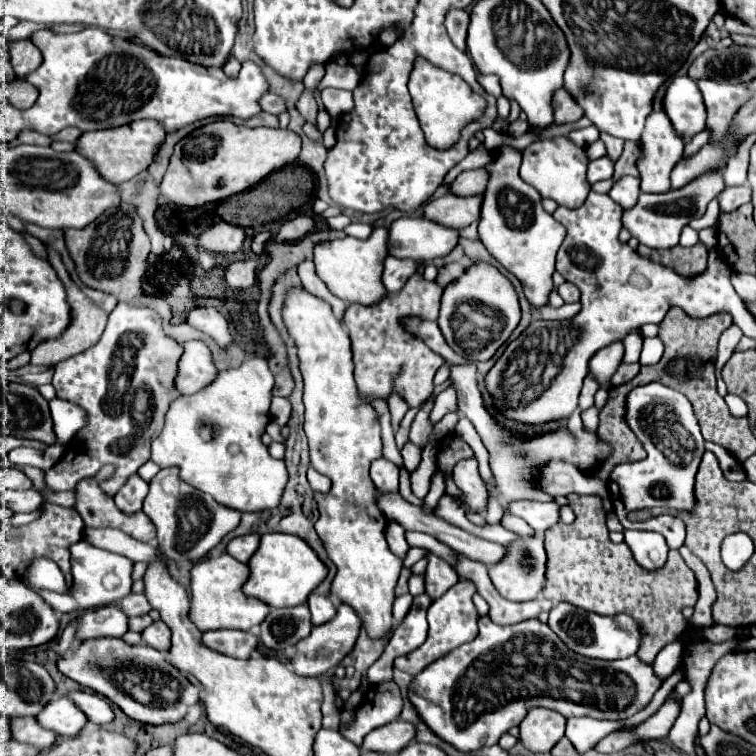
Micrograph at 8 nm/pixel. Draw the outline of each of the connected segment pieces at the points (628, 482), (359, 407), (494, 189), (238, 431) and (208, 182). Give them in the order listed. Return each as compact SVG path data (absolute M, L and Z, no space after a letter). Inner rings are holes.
M647 383L635 387L627 399L627 415L625 415L631 431L643 443L647 451L647 459L639 463L617 465L609 477L609 493L613 501L613 509L625 529L643 529L651 527L655 521L631 523L627 515L641 507L687 507L693 499L693 483L695 473L705 453L705 441L699 431L697 417L689 399L663 383Z
M293 289L287 293L283 319L299 349L299 367L305 381L305 433L309 439L311 465L333 483L327 493L315 493L319 507L315 529L331 561L337 565L331 595L341 603L351 605L357 615L361 615L369 637L377 639L391 635L393 589L403 561L391 553L385 541L387 517L375 505L375 487L369 477L371 461L383 457L377 413L361 399L361 393L355 387L351 339L343 323L331 313L329 303L305 289Z
M501 147L501 153L495 157L493 163L487 165L487 171L491 173L485 197L483 197L483 207L481 207L481 221L479 221L479 237L487 251L511 273L521 281L523 293L527 301L533 307L543 307L549 303L549 293L555 289L553 285L553 271L555 271L555 255L557 249L561 247L565 239L565 227L557 223L541 205L541 193L525 183L519 177L519 165L521 165L521 151L513 147Z
M253 355L241 363L237 369L219 371L217 379L199 393L183 395L173 401L167 411L165 427L161 435L153 441L151 447L151 461L157 463L161 469L177 467L179 475L191 487L209 493L217 503L245 511L265 511L275 509L281 503L283 489L287 485L287 469L283 461L277 461L269 455L267 447L261 443L261 435L269 425L269 405L271 405L271 389L273 389L273 373L267 365L265 357Z
M221 119L195 129L175 145L167 173L159 187L169 203L185 207L201 207L201 203L215 203L241 193L259 183L269 173L293 163L301 151L301 137L291 129L271 127L243 127Z

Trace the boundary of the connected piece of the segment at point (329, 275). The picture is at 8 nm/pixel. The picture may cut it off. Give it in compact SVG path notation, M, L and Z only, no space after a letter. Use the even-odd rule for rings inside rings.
M377 227L373 229L369 239L355 239L355 237L345 237L345 239L333 239L333 241L323 241L317 243L315 247L315 273L317 277L329 287L333 295L343 299L347 305L375 305L381 299L387 297L385 285L381 283L381 273L383 273L383 261L389 255L389 229L387 227Z

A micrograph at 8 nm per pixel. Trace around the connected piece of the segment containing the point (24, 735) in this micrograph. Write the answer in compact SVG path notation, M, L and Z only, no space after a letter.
M13 717L11 719L13 739L21 743L31 743L39 749L47 749L57 741L57 735L37 723L37 717Z

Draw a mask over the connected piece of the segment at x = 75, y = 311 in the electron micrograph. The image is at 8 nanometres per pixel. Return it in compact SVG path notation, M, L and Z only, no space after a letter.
M45 245L45 249L47 249L47 259L49 259L49 263L51 263L53 269L57 271L59 279L65 283L73 321L71 321L71 325L69 325L69 331L63 333L63 337L53 339L53 341L47 341L47 343L41 343L37 349L33 349L33 351L31 351L31 363L33 363L33 365L43 365L43 367L55 367L57 363L61 363L61 361L65 361L65 359L69 359L69 357L73 357L73 355L77 355L77 353L81 353L81 351L93 347L93 345L99 341L101 333L105 331L107 315L109 315L109 313L103 311L97 303L93 303L93 301L79 289L79 285L75 285L75 281L69 277L67 269L65 269L65 265L63 265L63 261L61 261L61 255L59 255L53 247L49 247L49 245Z

